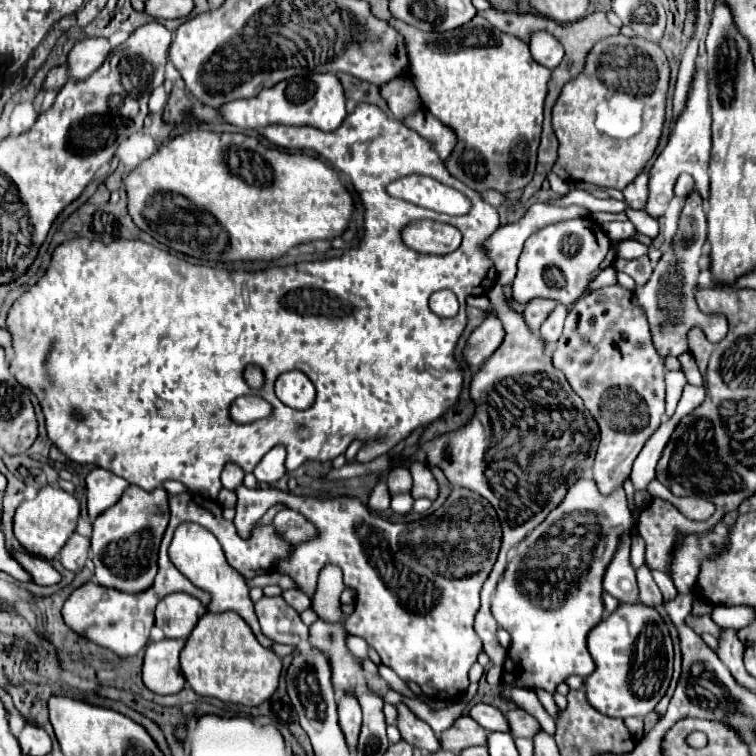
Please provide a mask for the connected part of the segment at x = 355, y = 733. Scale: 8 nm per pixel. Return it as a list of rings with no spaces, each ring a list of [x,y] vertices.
[[[345,694],[339,702],[339,726],[343,730],[349,750],[355,754],[357,738],[359,738],[359,730],[361,730],[361,706],[353,698],[353,694]]]

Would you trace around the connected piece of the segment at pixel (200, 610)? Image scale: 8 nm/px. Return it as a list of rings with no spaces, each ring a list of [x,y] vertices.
[[[169,594],[165,596],[155,610],[155,626],[165,632],[165,638],[187,638],[205,614],[205,606],[189,594]]]

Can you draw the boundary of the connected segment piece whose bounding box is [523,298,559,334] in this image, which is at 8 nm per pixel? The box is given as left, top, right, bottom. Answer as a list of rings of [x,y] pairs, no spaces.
[[[535,298],[535,300],[531,300],[531,302],[527,304],[523,316],[525,316],[525,322],[529,324],[529,328],[533,330],[533,334],[539,332],[541,322],[545,322],[545,318],[555,310],[557,304],[559,304],[559,302],[553,302],[553,300],[549,300],[549,298]]]

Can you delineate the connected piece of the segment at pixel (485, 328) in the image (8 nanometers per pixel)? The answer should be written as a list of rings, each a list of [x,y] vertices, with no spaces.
[[[490,314],[469,336],[463,356],[469,366],[483,366],[485,360],[497,350],[497,346],[501,346],[501,342],[503,342],[503,326],[498,317]]]

